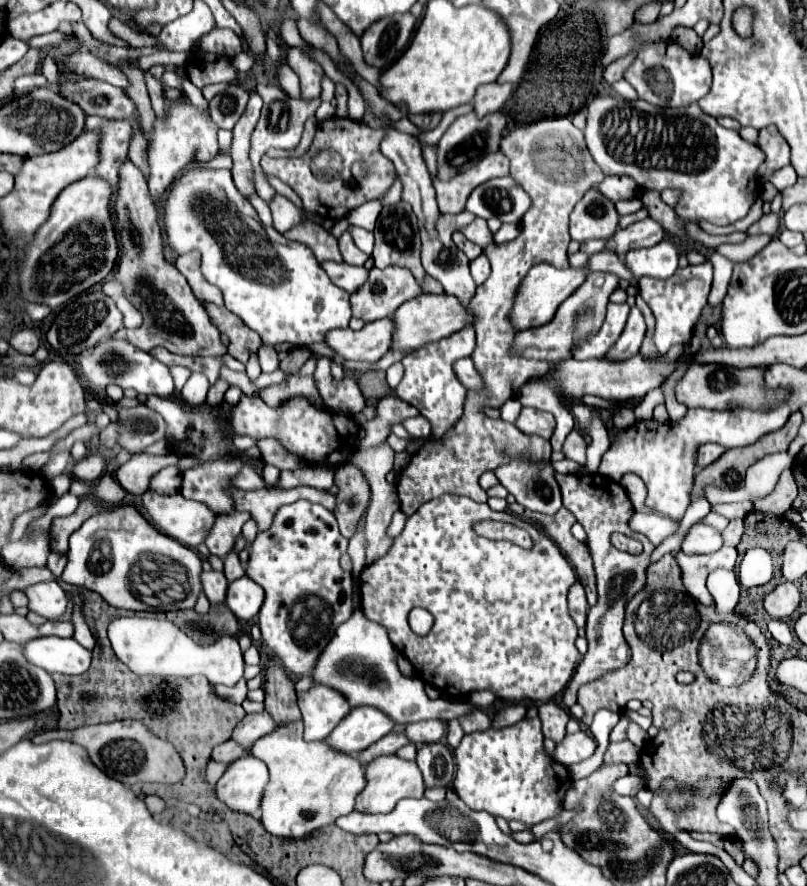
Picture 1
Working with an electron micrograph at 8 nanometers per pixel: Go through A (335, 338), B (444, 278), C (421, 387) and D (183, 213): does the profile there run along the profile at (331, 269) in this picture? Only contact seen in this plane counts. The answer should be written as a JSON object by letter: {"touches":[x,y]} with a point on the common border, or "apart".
{"A":"apart","B":"apart","C":"apart","D":{"touches":[332,281]}}

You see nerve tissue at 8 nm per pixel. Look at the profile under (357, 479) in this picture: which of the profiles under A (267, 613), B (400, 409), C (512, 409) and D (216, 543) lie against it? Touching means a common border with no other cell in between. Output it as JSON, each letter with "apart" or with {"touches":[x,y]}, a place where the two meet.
{"A":{"touches":[338,527]},"B":"apart","C":"apart","D":"apart"}

